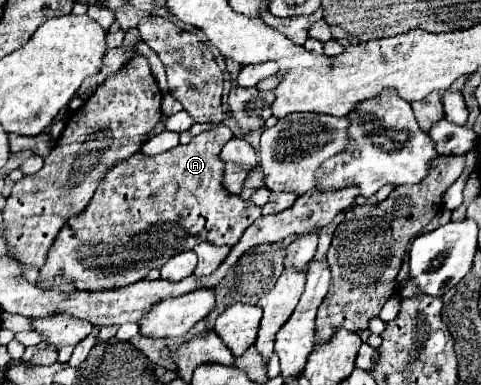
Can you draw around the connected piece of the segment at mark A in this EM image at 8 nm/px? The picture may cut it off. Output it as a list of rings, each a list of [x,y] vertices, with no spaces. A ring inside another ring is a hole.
[[[217,124],[215,128],[197,134],[189,144],[179,144],[173,150],[151,158],[137,152],[121,164],[113,166],[113,170],[109,170],[107,176],[101,180],[87,208],[79,216],[69,218],[67,224],[61,228],[47,254],[45,266],[41,268],[41,280],[63,274],[69,276],[69,280],[77,280],[83,290],[121,288],[143,280],[147,272],[151,272],[153,268],[161,268],[161,264],[165,264],[169,256],[191,250],[201,240],[217,246],[233,246],[239,240],[241,232],[245,232],[245,228],[261,216],[261,208],[241,200],[241,196],[227,194],[223,188],[223,164],[219,160],[219,152],[231,138],[233,132],[225,124]]]

